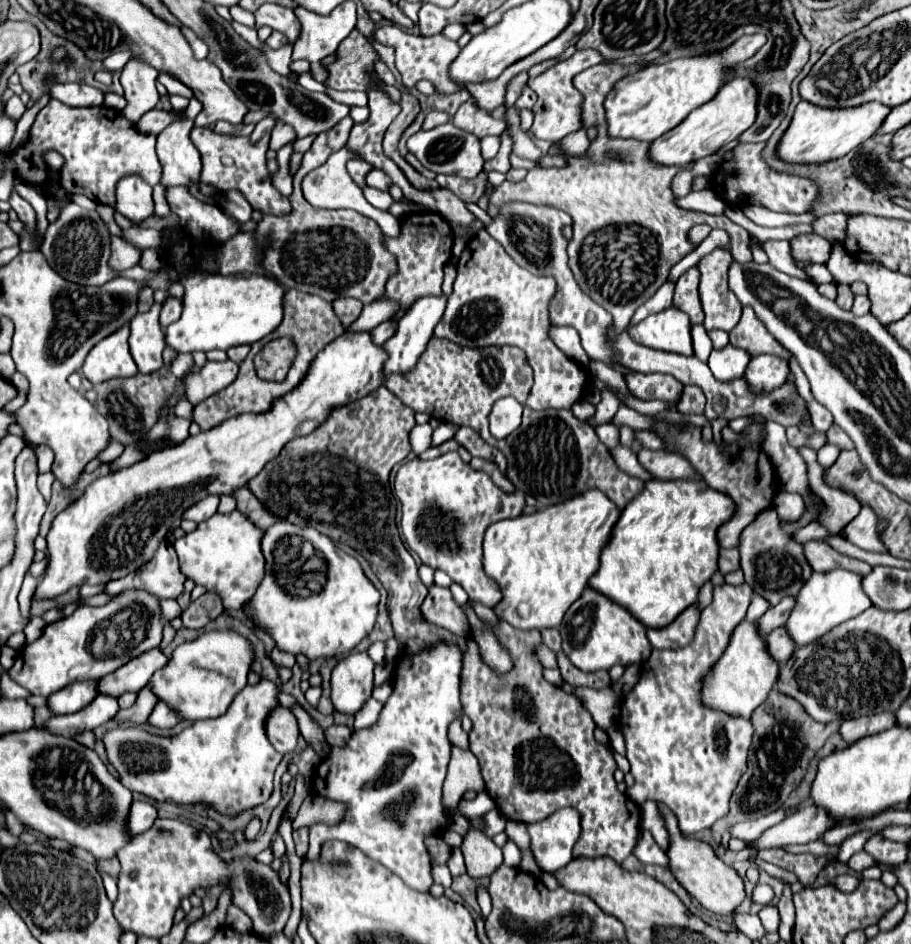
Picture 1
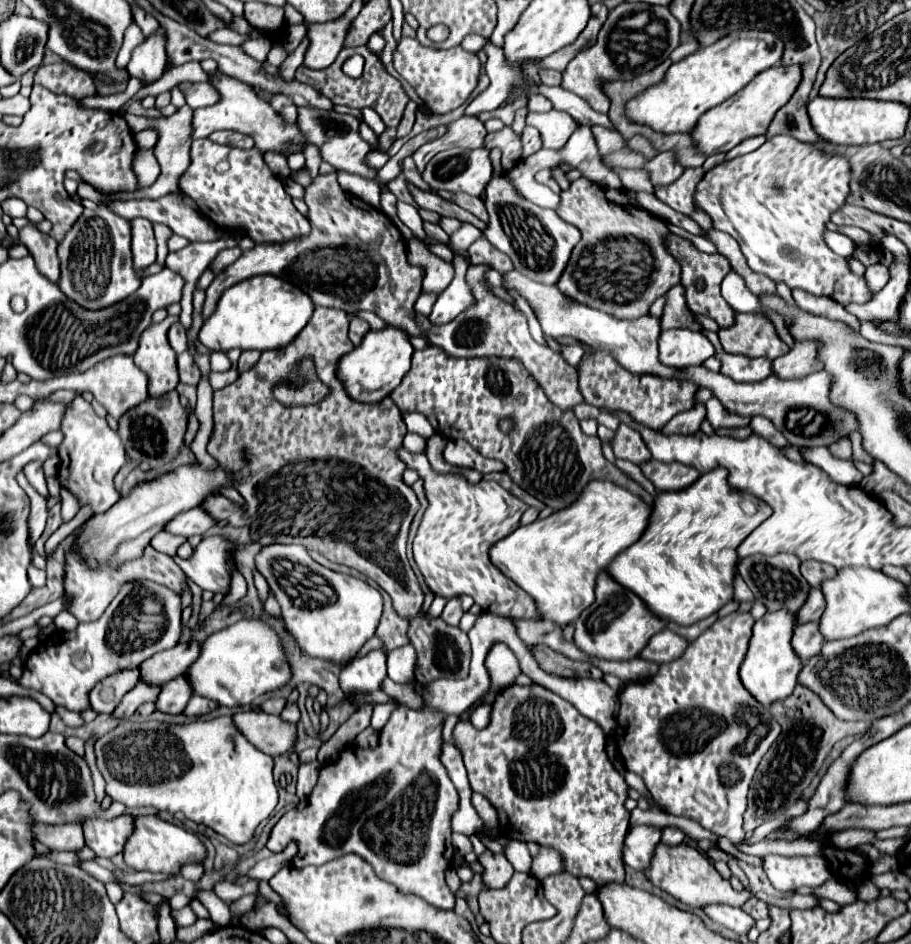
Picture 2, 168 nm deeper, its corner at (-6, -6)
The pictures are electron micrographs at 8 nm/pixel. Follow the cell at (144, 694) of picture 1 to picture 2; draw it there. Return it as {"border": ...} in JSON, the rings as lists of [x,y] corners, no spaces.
{"border":[[[186,674],[176,676],[174,680],[164,684],[164,688],[158,696],[156,708],[162,710],[162,712],[168,712],[168,714],[180,714],[180,712],[184,712],[192,694],[194,692],[192,692],[192,686],[190,686],[190,678]]]}

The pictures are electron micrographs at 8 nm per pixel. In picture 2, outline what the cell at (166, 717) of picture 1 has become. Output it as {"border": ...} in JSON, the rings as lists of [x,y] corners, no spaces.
{"border":[[[192,696],[192,700],[186,706],[184,714],[188,714],[188,716],[202,716],[202,714],[212,712],[214,708],[218,708],[218,704],[214,700],[208,700],[204,696]]]}

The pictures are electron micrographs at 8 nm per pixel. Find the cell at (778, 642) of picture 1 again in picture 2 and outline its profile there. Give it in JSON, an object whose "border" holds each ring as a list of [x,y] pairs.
{"border":[[[808,622],[808,624],[798,624],[792,640],[792,648],[802,658],[806,664],[812,656],[818,656],[824,644],[824,636],[820,634],[820,622]]]}

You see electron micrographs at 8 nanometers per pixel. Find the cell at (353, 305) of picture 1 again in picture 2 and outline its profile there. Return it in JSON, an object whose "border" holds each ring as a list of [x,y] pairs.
{"border":[[[352,318],[352,320],[350,320],[350,340],[352,340],[354,344],[360,344],[362,338],[368,334],[368,330],[370,330],[368,322],[364,322],[364,320],[360,320],[360,318]]]}

